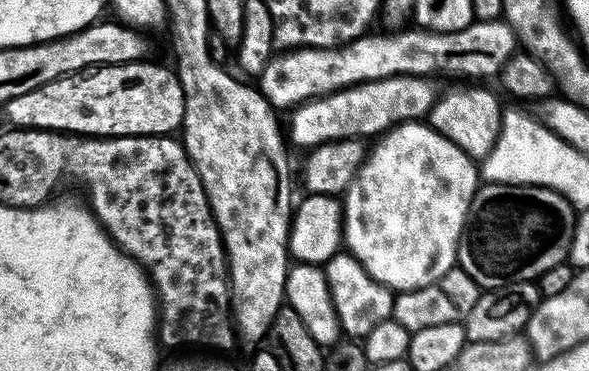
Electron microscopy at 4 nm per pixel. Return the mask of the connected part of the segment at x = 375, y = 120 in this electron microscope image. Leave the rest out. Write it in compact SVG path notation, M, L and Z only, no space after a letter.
M389 78L388 80L380 80L379 82L366 82L363 86L354 86L350 90L341 90L338 94L329 94L326 98L316 98L312 102L305 103L293 111L290 126L288 122L288 134L292 139L294 137L294 142L298 146L306 146L305 148L317 148L320 146L326 146L329 142L345 142L347 140L370 140L373 134L378 134L377 136L385 135L387 132L394 129L395 126L404 126L407 122L417 122L419 120L425 119L429 115L430 111L434 108L434 103L436 101L436 93L429 81L425 78Z

